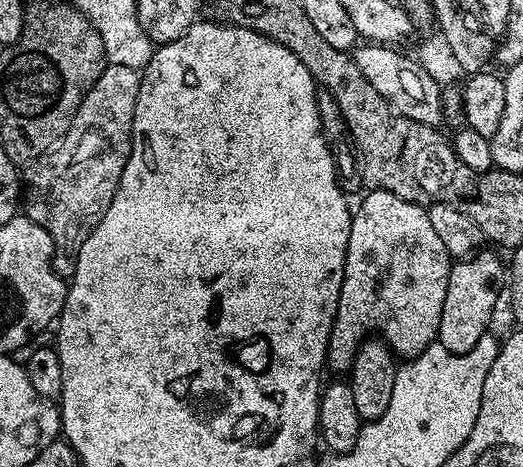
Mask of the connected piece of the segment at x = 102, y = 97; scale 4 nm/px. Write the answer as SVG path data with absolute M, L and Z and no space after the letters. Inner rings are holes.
M108 65L103 70L101 79L93 83L93 87L85 95L69 131L54 149L48 149L26 166L21 173L21 209L33 223L45 227L55 244L55 273L69 279L75 273L75 256L79 253L81 243L101 223L105 211L109 211L109 203L113 203L113 195L121 183L121 175L125 171L125 163L131 154L131 128L133 115L139 98L140 70L133 67Z

